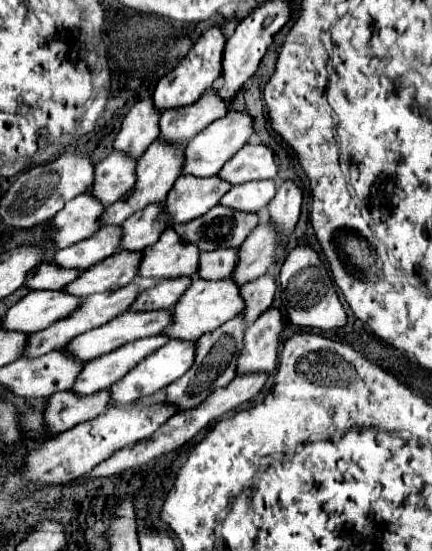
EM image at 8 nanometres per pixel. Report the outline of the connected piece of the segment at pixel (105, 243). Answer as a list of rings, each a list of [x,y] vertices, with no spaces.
[[[119,225],[101,227],[89,239],[73,243],[55,255],[55,263],[67,269],[89,269],[91,265],[113,255],[123,241],[123,229]]]

